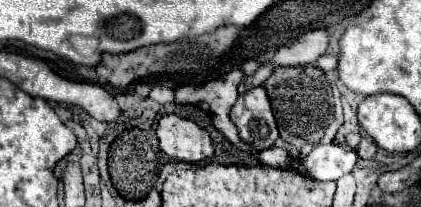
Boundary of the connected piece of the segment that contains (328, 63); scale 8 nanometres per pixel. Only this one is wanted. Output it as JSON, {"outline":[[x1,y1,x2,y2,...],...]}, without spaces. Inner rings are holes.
{"outline":[[325,54,325,56,321,56,315,64,317,64,323,72,333,72,333,70,337,70,337,62,339,62,339,56,337,56,337,54]]}

